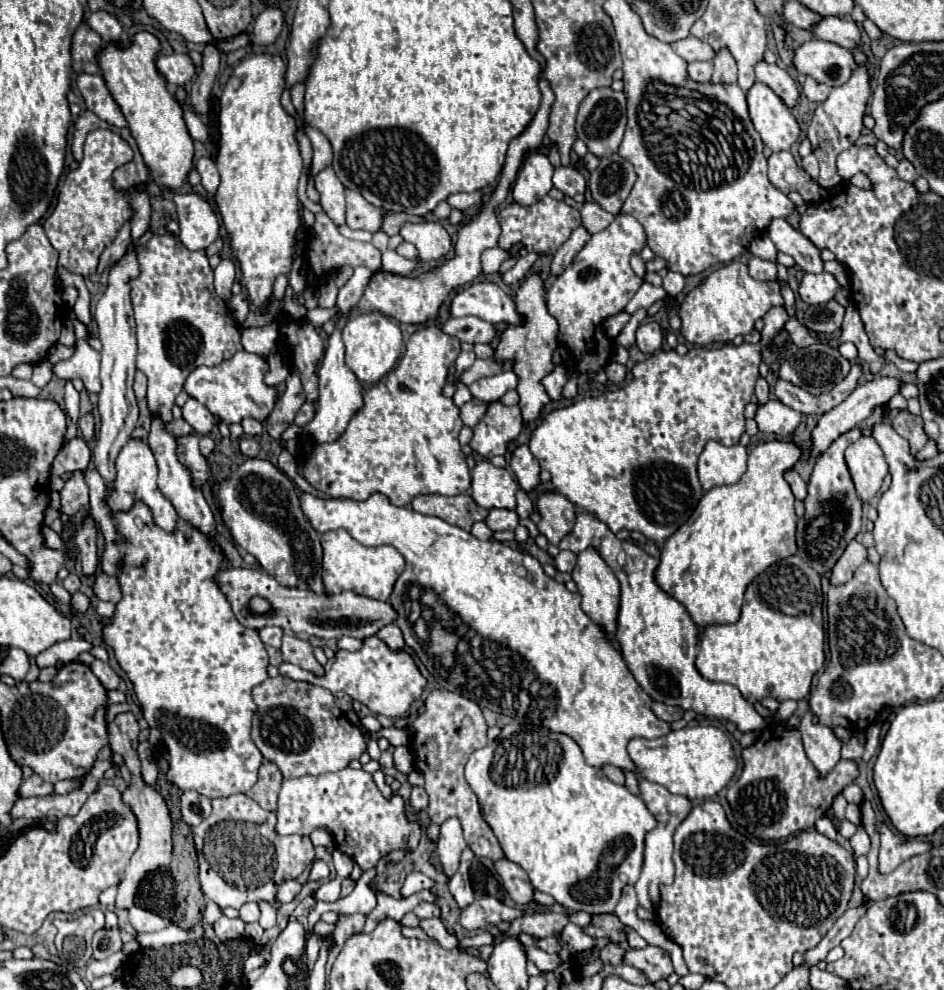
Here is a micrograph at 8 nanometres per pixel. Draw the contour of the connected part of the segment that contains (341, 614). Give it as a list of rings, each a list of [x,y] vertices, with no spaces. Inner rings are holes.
[[[220,568],[216,574],[216,584],[226,594],[238,622],[242,626],[260,630],[264,626],[280,626],[284,632],[292,632],[298,636],[318,636],[318,638],[340,638],[340,636],[354,636],[354,638],[370,638],[382,626],[388,626],[396,620],[396,612],[388,602],[368,600],[356,592],[342,592],[336,596],[316,596],[308,590],[286,588],[280,586],[270,574],[264,570],[252,568]],[[262,598],[268,602],[266,612],[256,612],[252,608],[252,600]]]

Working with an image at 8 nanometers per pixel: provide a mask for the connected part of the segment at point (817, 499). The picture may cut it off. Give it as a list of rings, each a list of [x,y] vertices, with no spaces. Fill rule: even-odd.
[[[860,428],[848,430],[838,440],[830,444],[830,448],[818,458],[814,470],[808,480],[808,494],[804,498],[804,516],[798,520],[798,554],[804,556],[802,560],[808,562],[818,574],[830,572],[832,564],[840,558],[840,552],[848,546],[850,540],[862,528],[862,500],[854,488],[850,478],[848,466],[844,462],[844,450],[862,436]]]

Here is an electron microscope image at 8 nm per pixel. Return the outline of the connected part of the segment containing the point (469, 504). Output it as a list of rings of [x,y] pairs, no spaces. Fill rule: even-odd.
[[[426,494],[416,496],[412,500],[412,508],[426,516],[436,516],[446,520],[448,524],[454,524],[458,528],[464,528],[466,532],[472,528],[474,522],[486,520],[488,510],[480,508],[472,496],[458,494],[458,496],[438,496],[438,494]]]

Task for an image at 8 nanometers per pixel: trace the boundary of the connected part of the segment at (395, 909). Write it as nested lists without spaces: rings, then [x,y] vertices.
[[[370,884],[370,888],[374,890],[376,898],[378,898],[378,904],[376,904],[376,908],[368,914],[368,920],[366,920],[366,926],[364,926],[366,932],[372,932],[372,928],[376,928],[376,924],[378,924],[380,920],[392,918],[392,920],[400,922],[402,916],[404,916],[406,912],[412,912],[420,902],[434,902],[434,900],[436,900],[436,896],[434,896],[430,890],[422,890],[422,892],[418,892],[416,896],[410,896],[410,898],[404,898],[404,900],[396,900],[396,898],[392,898],[392,896],[380,892],[376,884]]]

